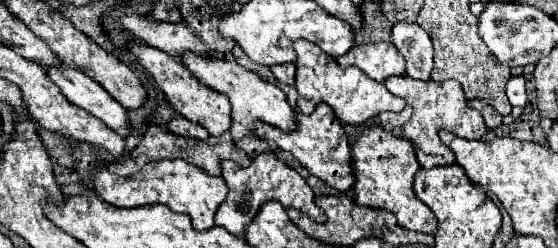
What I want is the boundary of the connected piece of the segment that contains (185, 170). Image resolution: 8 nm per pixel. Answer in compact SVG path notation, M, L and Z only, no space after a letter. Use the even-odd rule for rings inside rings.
M163 159L155 163L147 163L137 175L125 179L119 175L113 175L109 171L101 171L95 177L95 193L115 205L115 207L137 207L137 205L151 205L151 203L163 203L171 211L185 213L193 221L195 231L211 229L213 217L217 207L227 197L227 185L223 177L211 177L203 169L183 161L183 159Z

